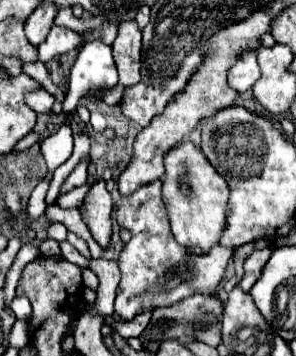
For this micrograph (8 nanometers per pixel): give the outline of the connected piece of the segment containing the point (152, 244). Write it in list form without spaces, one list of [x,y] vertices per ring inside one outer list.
[[[150,182],[140,186],[130,196],[120,196],[116,202],[116,222],[130,230],[132,238],[124,244],[118,256],[120,268],[120,284],[116,290],[114,312],[122,320],[130,320],[144,310],[154,310],[162,306],[162,280],[170,278],[170,304],[176,304],[194,292],[198,294],[216,294],[220,280],[224,278],[226,264],[232,258],[232,248],[224,248],[220,244],[212,246],[212,256],[204,254],[200,248],[184,248],[180,246],[172,232],[166,216],[166,208],[160,194],[160,182]]]

